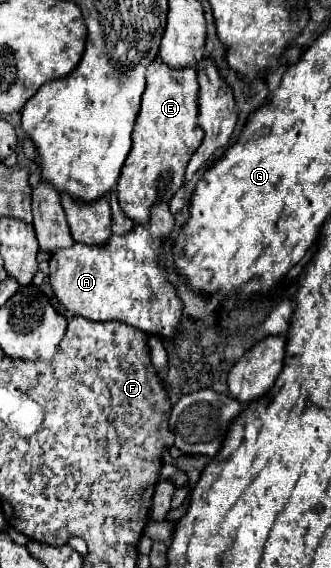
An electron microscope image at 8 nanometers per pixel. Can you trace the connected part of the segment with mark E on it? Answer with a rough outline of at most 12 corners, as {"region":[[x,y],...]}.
{"region":[[147,68],[119,206],[145,224],[203,140],[195,68]]}

